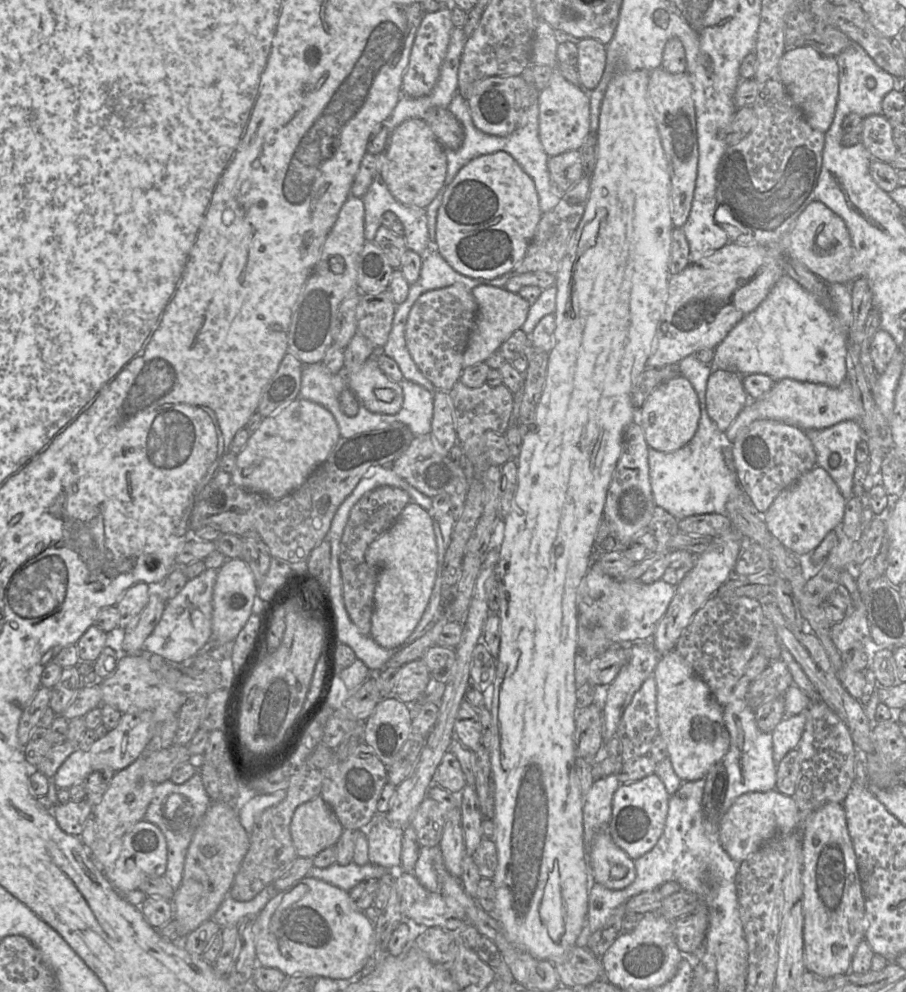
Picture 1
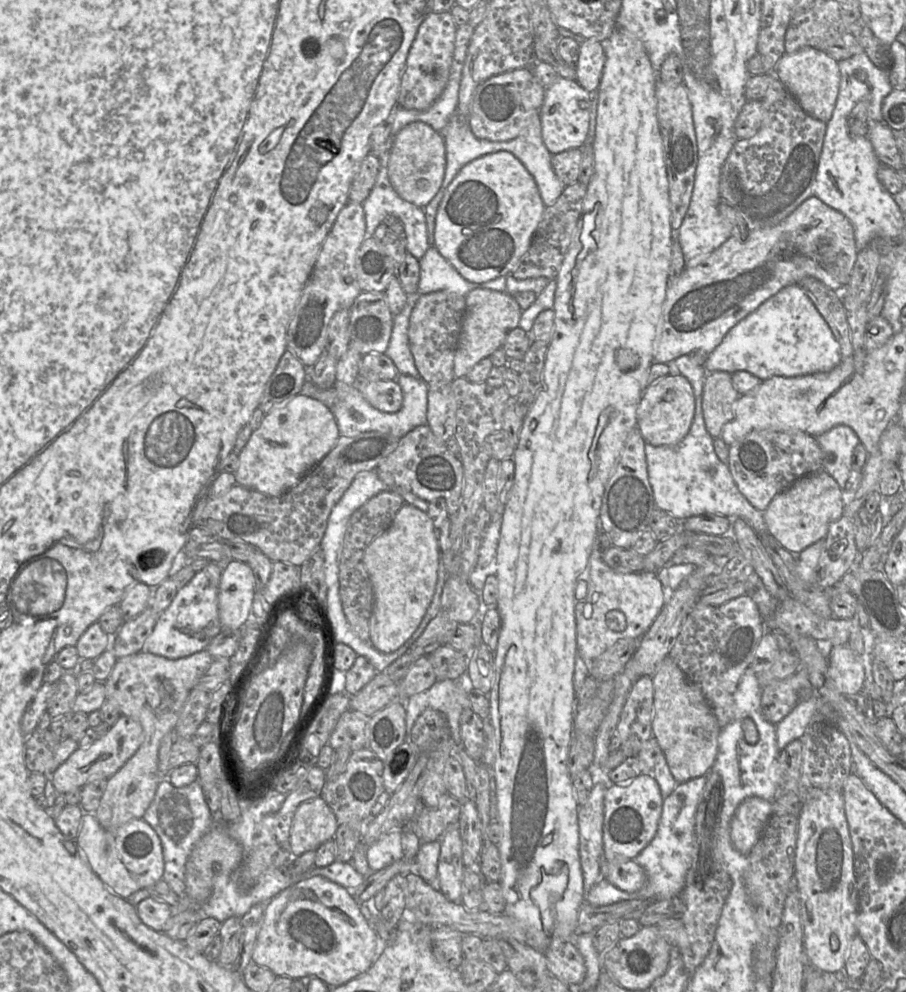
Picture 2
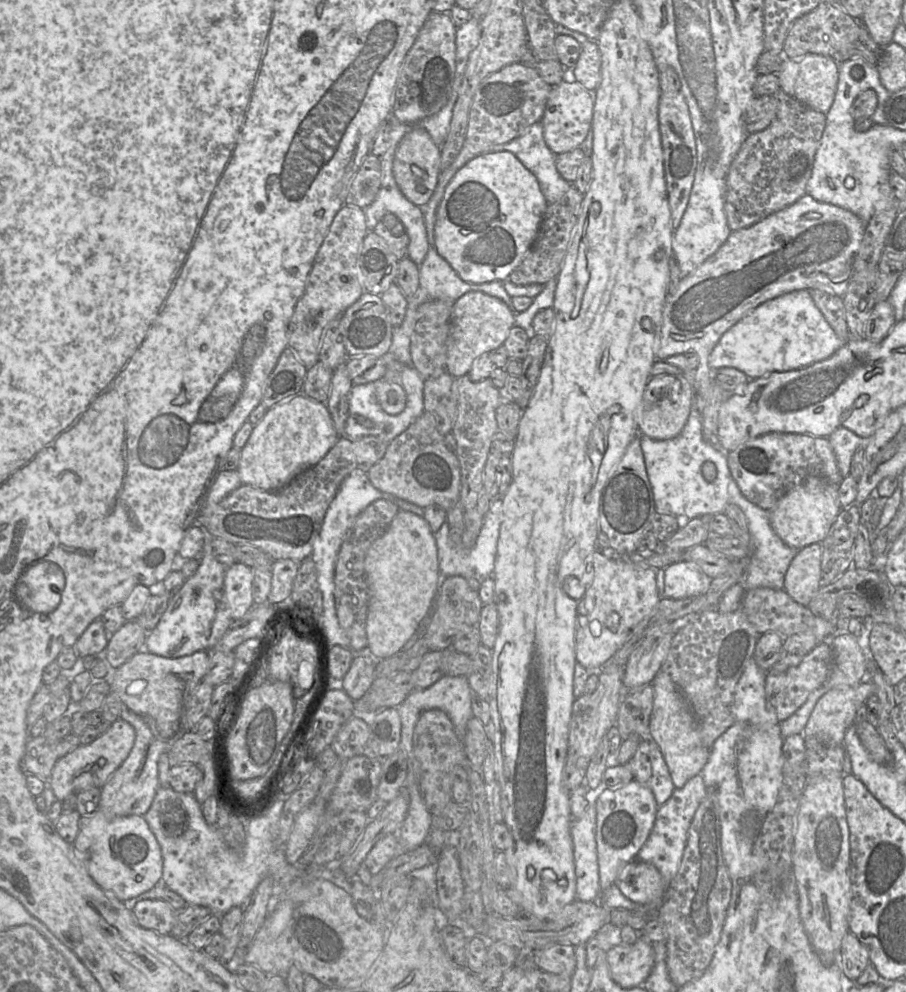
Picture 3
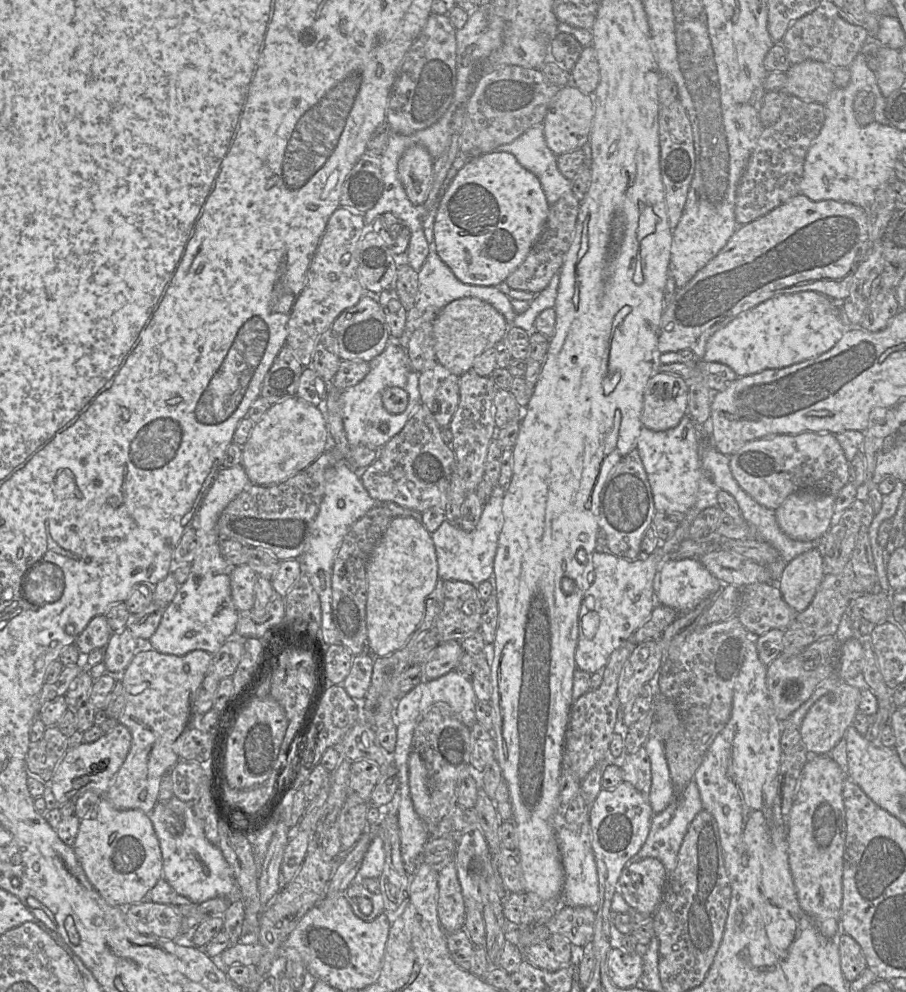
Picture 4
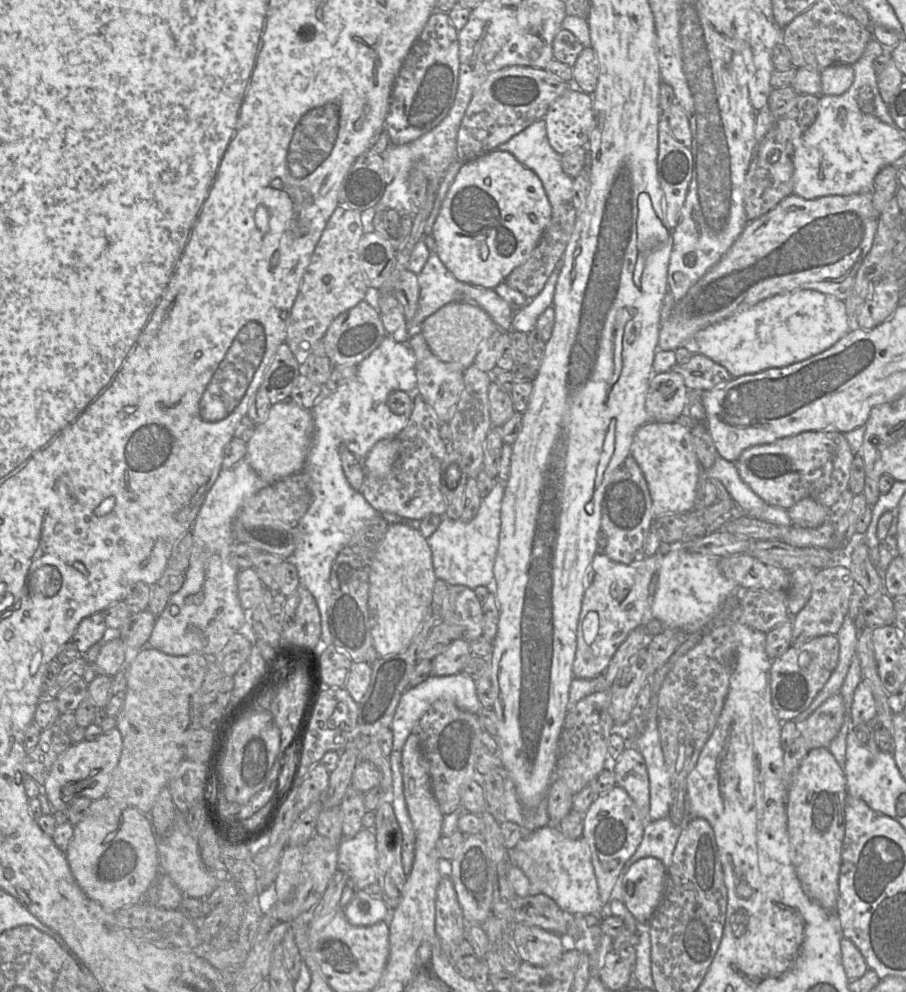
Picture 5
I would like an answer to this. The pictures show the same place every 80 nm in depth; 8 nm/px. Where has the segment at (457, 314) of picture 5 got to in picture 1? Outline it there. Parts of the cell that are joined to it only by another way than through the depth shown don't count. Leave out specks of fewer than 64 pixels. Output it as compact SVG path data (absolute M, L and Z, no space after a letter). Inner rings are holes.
M490 285L476 286L471 293L478 304L478 312L474 328L469 337L463 355L463 367L473 366L484 362L492 353L500 350L502 343L526 321L530 303L517 293L510 292L504 287Z

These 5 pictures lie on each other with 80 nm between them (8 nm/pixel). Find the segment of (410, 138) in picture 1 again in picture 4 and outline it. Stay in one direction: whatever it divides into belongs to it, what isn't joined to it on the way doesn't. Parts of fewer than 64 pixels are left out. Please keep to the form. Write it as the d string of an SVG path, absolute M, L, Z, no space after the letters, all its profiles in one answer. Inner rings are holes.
M421 145L409 147L399 161L399 177L406 195L415 206L421 206L431 187L434 159Z

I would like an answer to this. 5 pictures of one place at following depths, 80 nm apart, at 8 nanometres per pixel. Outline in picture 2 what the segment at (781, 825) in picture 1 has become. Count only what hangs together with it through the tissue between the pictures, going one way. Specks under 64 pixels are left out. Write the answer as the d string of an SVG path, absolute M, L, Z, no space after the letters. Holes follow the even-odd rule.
M749 797L738 806L730 825L731 842L737 851L749 854L773 814L772 805L773 800Z

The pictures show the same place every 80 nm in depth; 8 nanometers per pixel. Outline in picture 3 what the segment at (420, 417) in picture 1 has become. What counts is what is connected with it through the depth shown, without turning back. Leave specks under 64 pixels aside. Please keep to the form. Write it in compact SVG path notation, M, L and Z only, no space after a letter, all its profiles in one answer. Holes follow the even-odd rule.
M401 366L401 386L406 393L406 406L404 410L396 415L390 415L393 425L386 437L394 440L404 432L424 412L423 389L424 380L417 370L412 366Z

